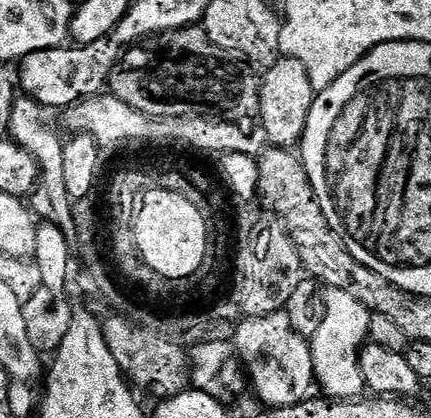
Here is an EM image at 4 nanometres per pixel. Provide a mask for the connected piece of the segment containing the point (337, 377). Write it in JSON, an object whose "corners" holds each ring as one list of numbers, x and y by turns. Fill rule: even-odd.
{"corners":[[328,288,324,294,326,318,318,326,318,334,310,337,312,361,316,371,316,383,325,388,329,397,337,400,355,400,363,397,366,385,360,369,360,349,368,340,368,327,372,313,362,302,357,302,346,290]]}

